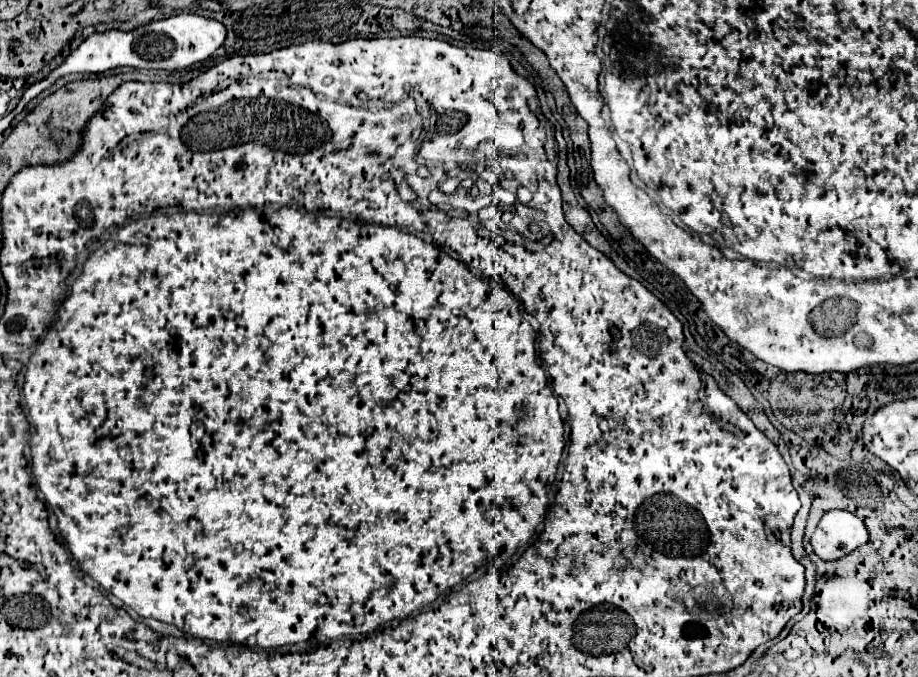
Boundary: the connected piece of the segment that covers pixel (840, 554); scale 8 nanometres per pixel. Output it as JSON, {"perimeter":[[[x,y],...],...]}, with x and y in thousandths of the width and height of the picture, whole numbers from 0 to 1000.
{"perimeter":[[[904,753],[891,771],[882,804],[895,827],[915,827],[946,801],[943,774],[922,753]]]}

